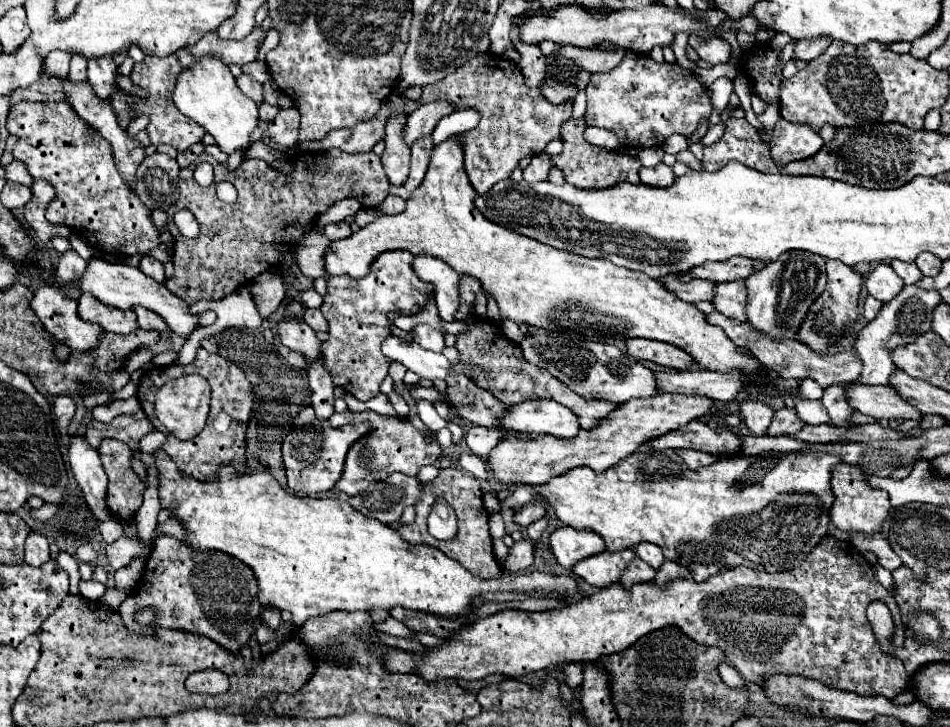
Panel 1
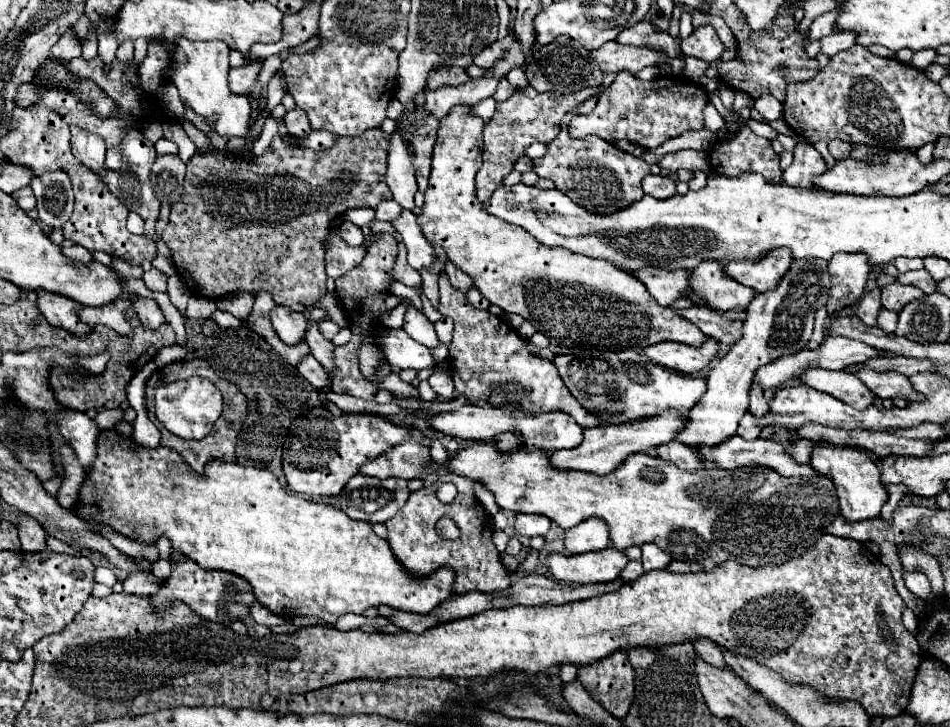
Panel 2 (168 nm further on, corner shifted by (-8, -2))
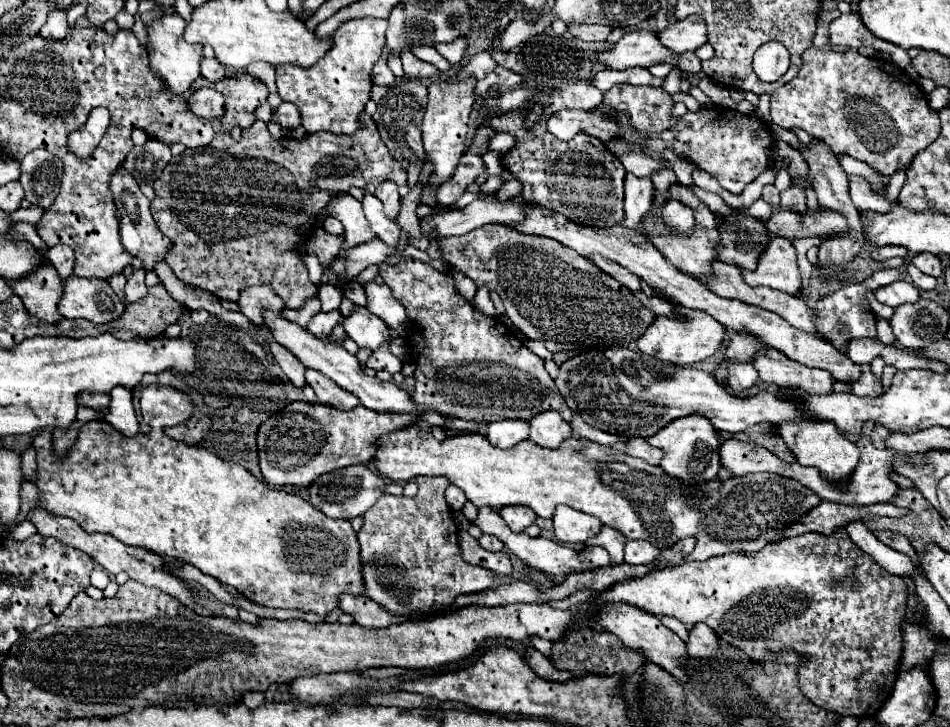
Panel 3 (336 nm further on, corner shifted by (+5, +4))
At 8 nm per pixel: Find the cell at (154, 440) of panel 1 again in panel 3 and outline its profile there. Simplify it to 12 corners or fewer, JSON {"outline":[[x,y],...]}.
{"outline":[[118,385],[106,421],[126,437],[138,433],[132,391]]}

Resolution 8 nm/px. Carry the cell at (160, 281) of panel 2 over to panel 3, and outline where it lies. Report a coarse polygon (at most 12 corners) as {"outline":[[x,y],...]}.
{"outline":[[136,269],[126,283],[126,301],[134,303],[148,293],[144,269]]}

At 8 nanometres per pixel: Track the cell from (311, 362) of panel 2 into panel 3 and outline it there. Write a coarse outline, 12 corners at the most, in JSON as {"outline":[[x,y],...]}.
{"outline":[[306,369],[318,403],[354,409],[360,403],[334,381]]}

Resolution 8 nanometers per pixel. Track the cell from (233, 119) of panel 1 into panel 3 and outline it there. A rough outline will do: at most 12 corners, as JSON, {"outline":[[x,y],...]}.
{"outline":[[182,17],[148,21],[150,69],[182,95],[200,77],[202,45],[182,37]]}

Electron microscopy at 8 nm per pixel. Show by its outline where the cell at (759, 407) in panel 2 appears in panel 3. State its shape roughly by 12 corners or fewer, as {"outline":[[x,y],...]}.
{"outline":[[752,363],[730,367],[728,385],[736,395],[758,381]]}

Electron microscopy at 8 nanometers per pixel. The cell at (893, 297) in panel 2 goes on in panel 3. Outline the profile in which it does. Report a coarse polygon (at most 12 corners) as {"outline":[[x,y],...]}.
{"outline":[[908,281],[876,289],[888,307],[916,303],[918,289]]}

